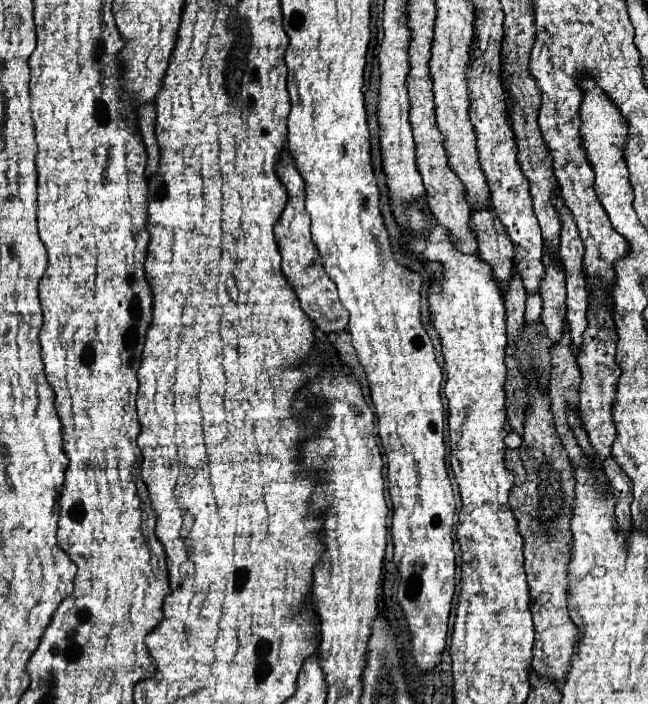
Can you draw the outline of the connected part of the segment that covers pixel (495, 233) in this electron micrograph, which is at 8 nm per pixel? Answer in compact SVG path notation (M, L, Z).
M481 208L471 210L469 228L477 238L479 256L491 264L495 280L503 288L503 284L507 284L507 276L511 276L513 264L513 244L505 226L495 216L493 208Z

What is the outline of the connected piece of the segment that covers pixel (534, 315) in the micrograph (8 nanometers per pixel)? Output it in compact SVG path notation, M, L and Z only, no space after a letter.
M539 292L527 294L525 320L539 320L539 318L541 318L541 296L539 296Z

